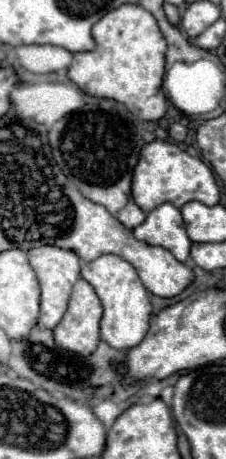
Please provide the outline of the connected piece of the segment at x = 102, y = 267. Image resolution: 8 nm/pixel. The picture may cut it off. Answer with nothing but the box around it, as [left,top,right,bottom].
[82,255,152,351]

